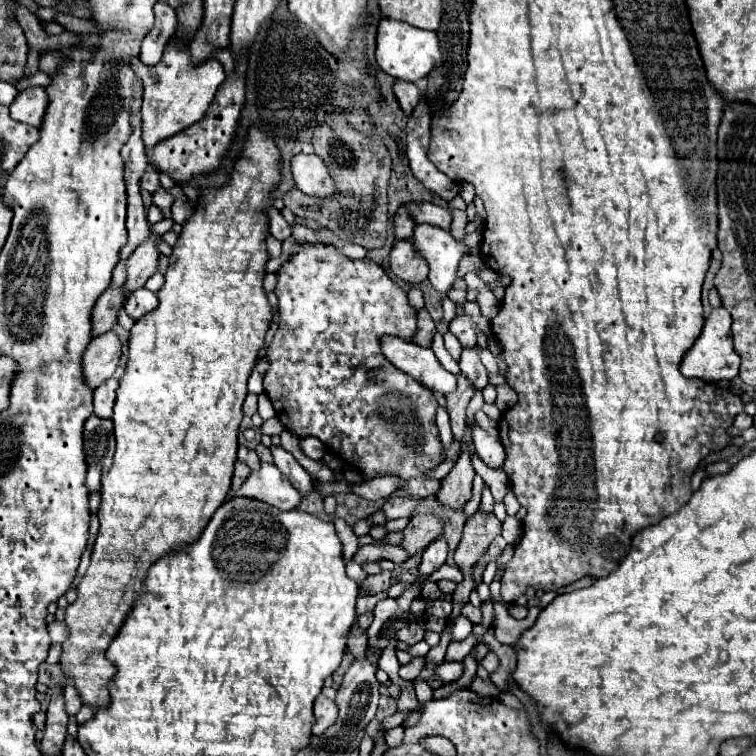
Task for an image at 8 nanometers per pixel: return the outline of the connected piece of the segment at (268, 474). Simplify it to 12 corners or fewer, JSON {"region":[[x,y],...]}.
{"region":[[262,464],[240,490],[280,510],[292,510],[302,494],[280,476],[274,464]]}

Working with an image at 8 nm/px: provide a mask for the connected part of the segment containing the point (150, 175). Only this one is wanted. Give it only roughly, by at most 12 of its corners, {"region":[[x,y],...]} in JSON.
{"region":[[148,168],[140,178],[140,188],[156,192],[160,188],[158,172]]}

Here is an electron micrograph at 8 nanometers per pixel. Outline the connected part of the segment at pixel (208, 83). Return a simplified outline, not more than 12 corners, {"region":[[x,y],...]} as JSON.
{"region":[[170,42],[144,82],[146,148],[204,118],[226,74]]}

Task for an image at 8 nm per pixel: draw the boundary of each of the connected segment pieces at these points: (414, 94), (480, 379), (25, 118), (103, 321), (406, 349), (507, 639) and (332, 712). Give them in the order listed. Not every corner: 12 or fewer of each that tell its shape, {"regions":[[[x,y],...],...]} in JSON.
{"regions":[[[398,80],[394,84],[400,108],[412,114],[420,102],[418,84]],[[478,346],[462,350],[460,370],[482,390],[488,372]],[[42,86],[18,92],[10,116],[40,128],[46,108]],[[124,286],[108,288],[92,312],[92,334],[112,330],[126,302]],[[382,338],[382,352],[398,370],[442,396],[456,392],[456,376],[430,348]],[[494,602],[498,642],[516,644],[536,622],[542,608],[528,608],[524,620],[514,620],[504,602]],[[320,694],[314,702],[312,734],[320,736],[338,716],[336,702]]]}

